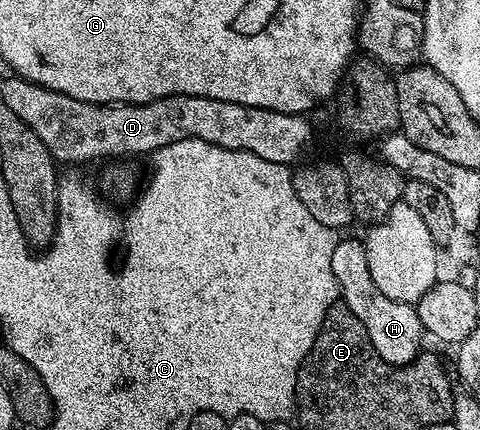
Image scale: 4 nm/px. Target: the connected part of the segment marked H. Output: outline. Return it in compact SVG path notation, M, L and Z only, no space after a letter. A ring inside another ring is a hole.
M339 238L336 249L332 249L332 273L340 288L341 302L346 303L348 309L356 313L356 317L360 317L360 325L364 325L379 357L392 365L412 362L424 347L424 332L418 308L408 303L392 301L392 297L384 297L384 293L376 289L376 281L372 281L372 273L368 273L366 244L361 238Z

